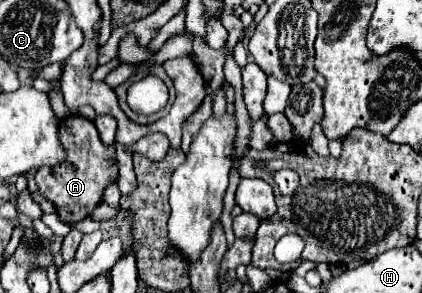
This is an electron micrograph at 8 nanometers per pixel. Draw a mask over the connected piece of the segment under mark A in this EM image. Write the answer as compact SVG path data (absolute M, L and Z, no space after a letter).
M70 116L66 118L66 122L60 122L60 142L64 150L68 150L68 158L60 166L38 168L34 180L38 182L40 194L44 194L58 208L56 212L60 220L72 224L94 212L94 208L102 200L104 188L116 182L118 168L116 164L108 164L108 158L114 158L114 146L104 146L98 138L94 122L82 116Z

